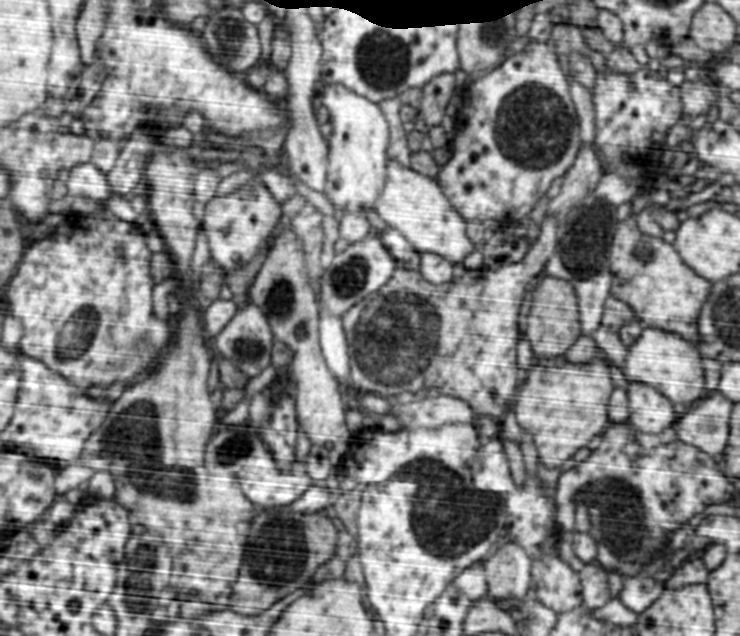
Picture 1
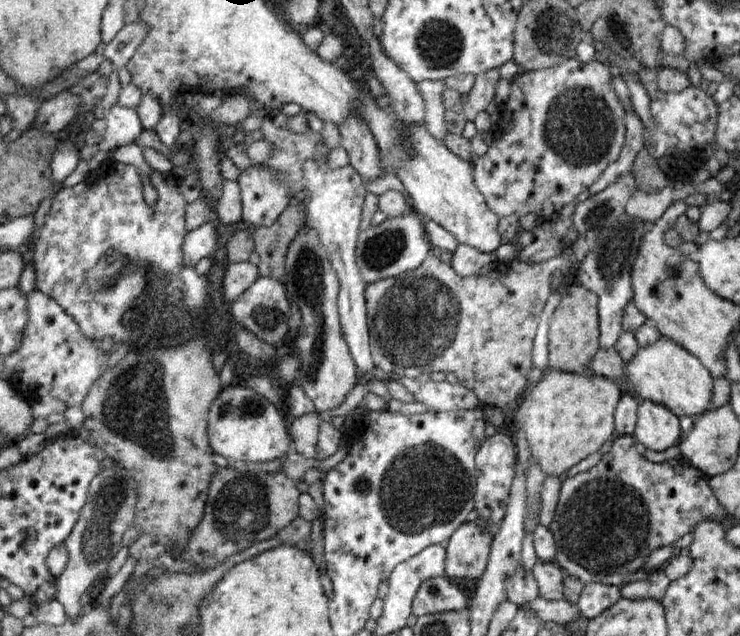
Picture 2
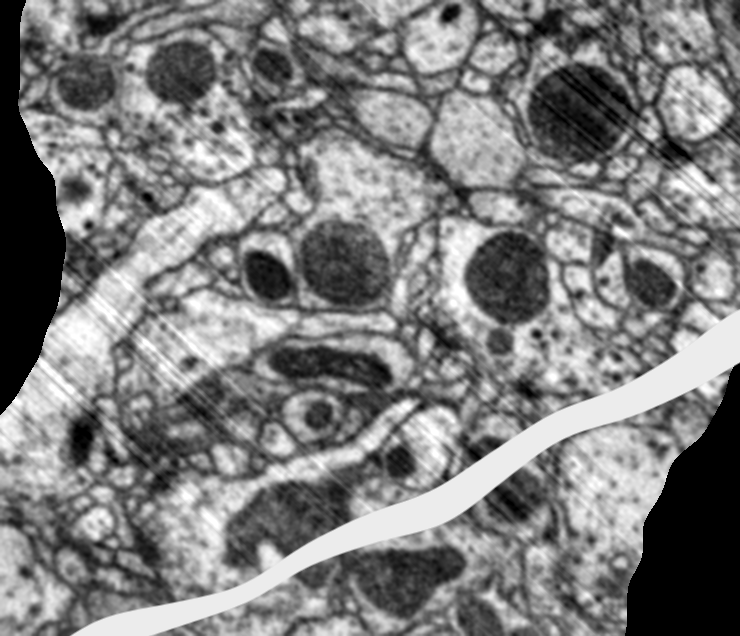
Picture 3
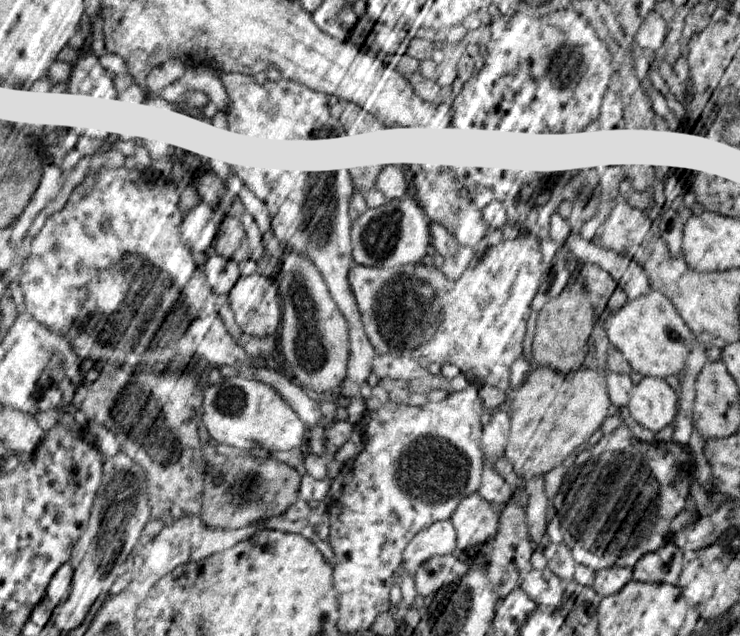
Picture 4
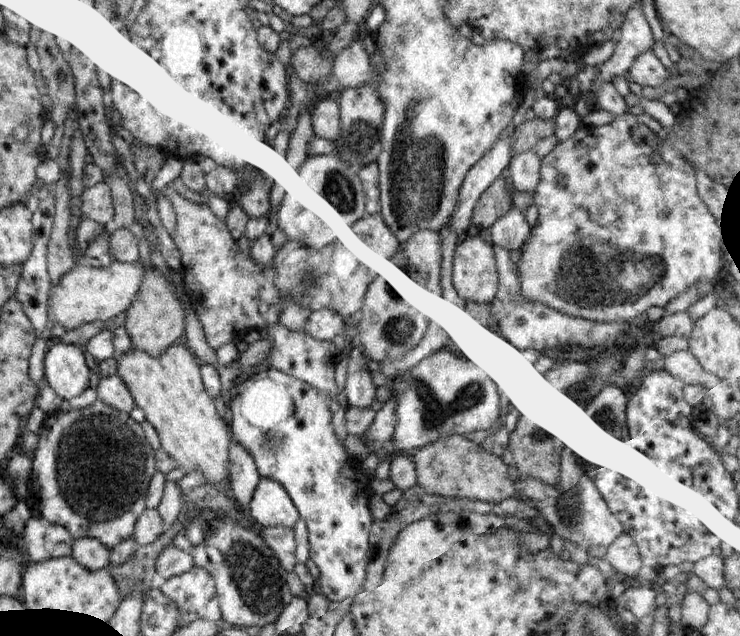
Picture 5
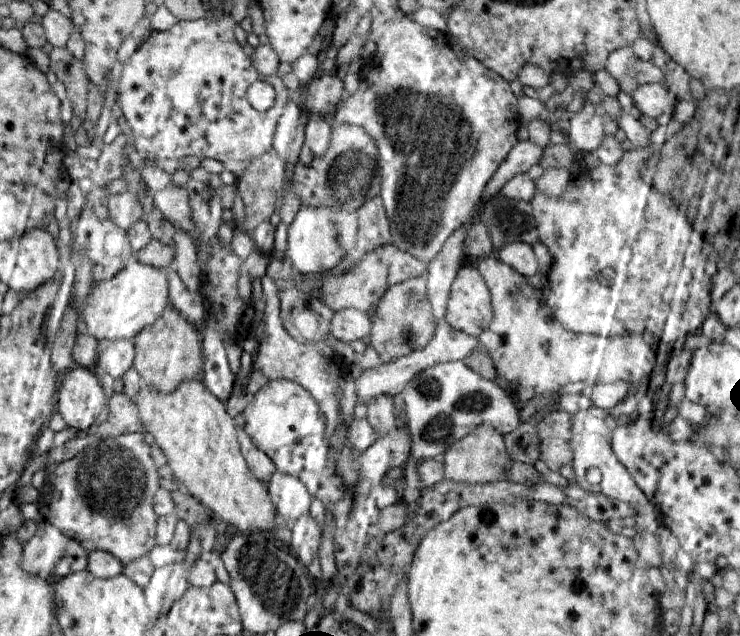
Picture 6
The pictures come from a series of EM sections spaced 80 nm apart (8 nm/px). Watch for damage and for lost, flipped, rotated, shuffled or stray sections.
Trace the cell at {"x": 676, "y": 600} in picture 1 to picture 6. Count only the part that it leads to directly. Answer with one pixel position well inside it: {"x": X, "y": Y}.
{"x": 103, "y": 621}

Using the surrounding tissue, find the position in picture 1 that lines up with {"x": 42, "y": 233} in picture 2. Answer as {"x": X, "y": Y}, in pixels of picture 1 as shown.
{"x": 17, "y": 296}

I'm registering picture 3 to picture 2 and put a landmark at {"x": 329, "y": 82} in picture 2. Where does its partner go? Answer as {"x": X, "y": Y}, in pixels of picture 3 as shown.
{"x": 94, "y": 310}

